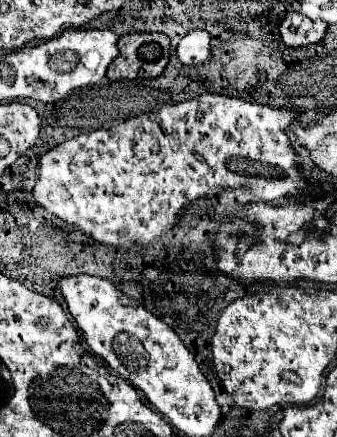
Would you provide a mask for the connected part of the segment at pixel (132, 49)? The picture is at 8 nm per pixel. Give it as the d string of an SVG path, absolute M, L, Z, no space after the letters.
M128 34L118 38L118 58L108 68L110 80L124 80L124 76L132 78L156 78L164 72L170 58L170 40L166 34Z

